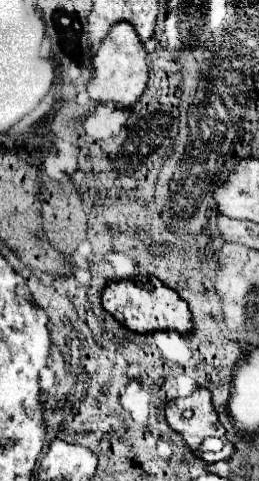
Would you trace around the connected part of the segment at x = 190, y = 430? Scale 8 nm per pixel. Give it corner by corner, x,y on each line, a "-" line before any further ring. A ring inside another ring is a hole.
198,387
188,397
168,401
166,423
186,441
190,451
196,451
204,437
218,437
224,445
228,445
228,453
224,453
220,459
226,455
230,457
234,451
232,443
226,439
224,427
218,421
214,405
210,403
210,391
206,387

